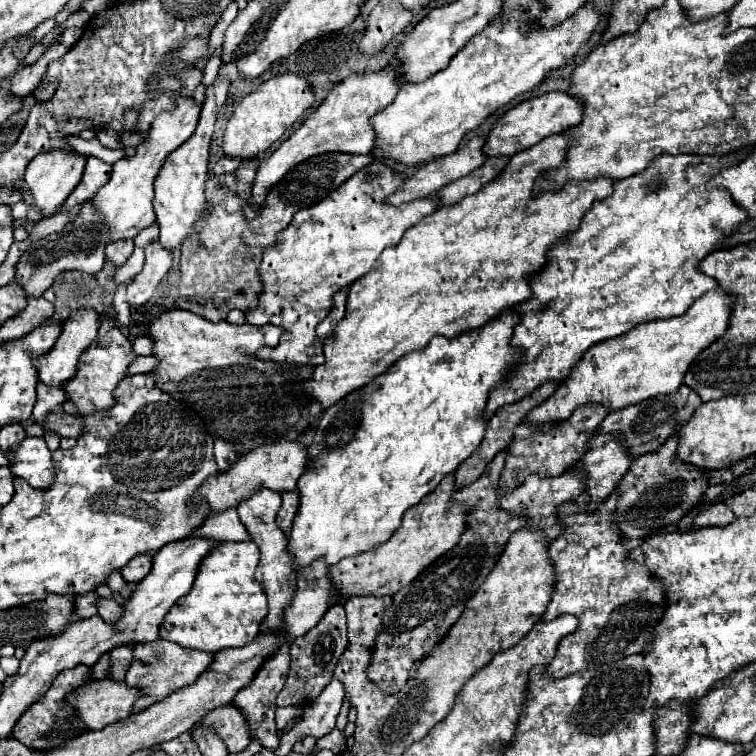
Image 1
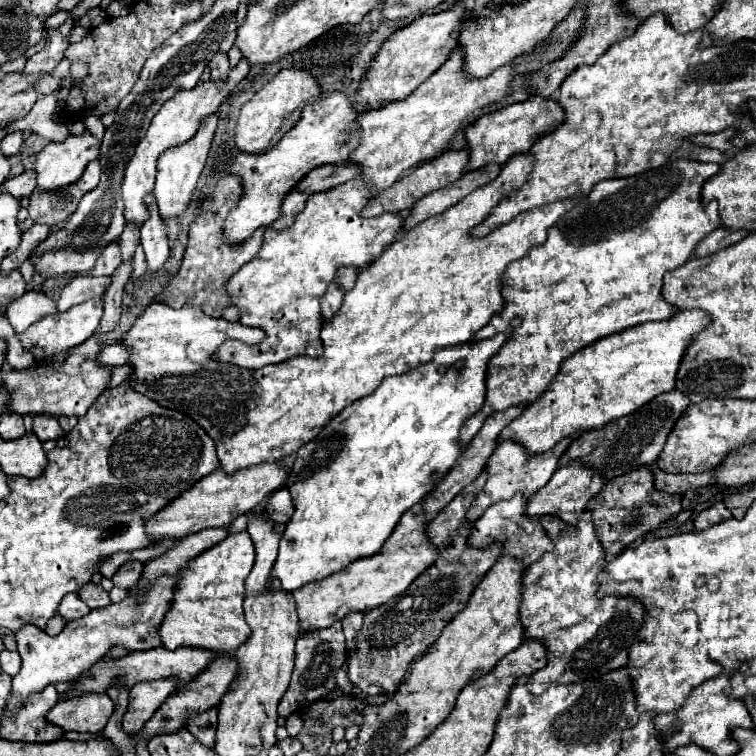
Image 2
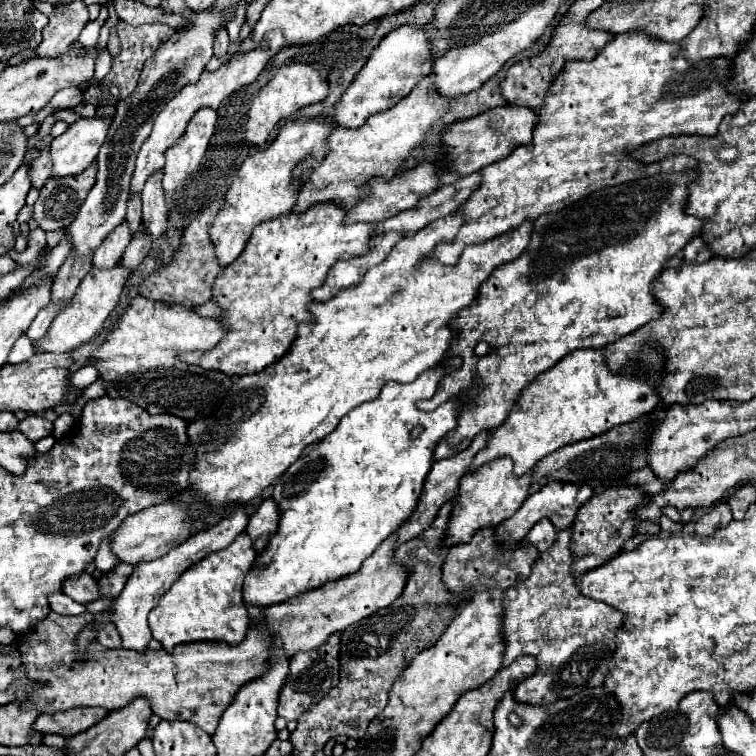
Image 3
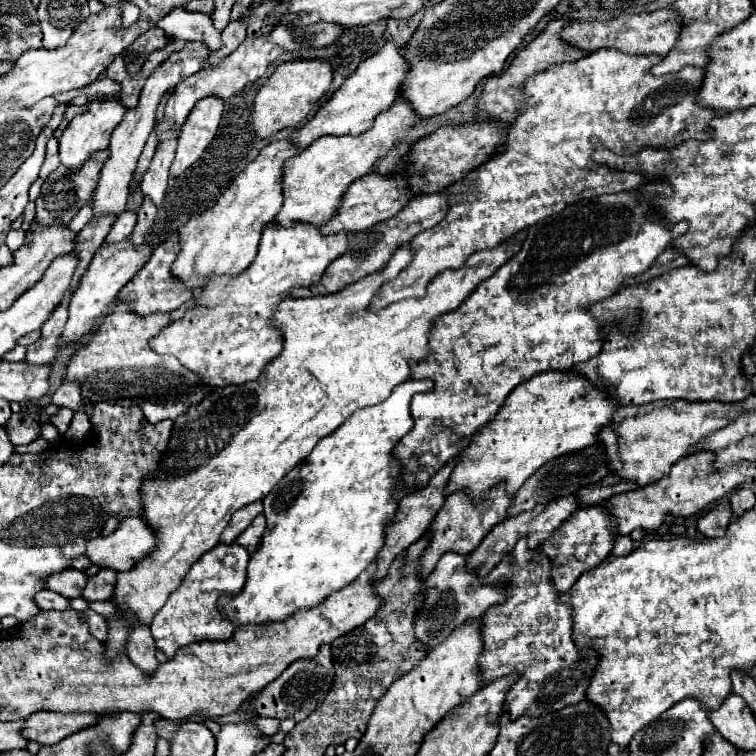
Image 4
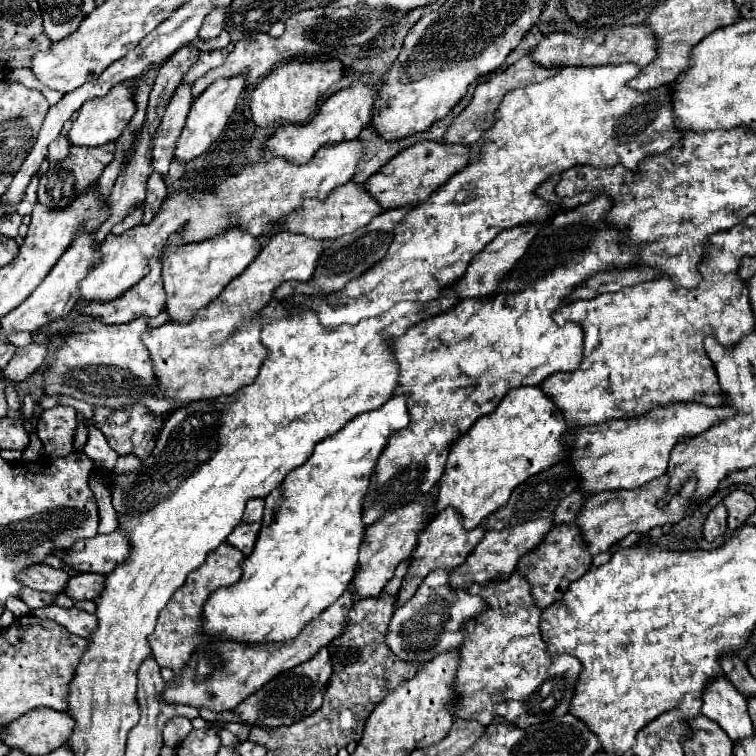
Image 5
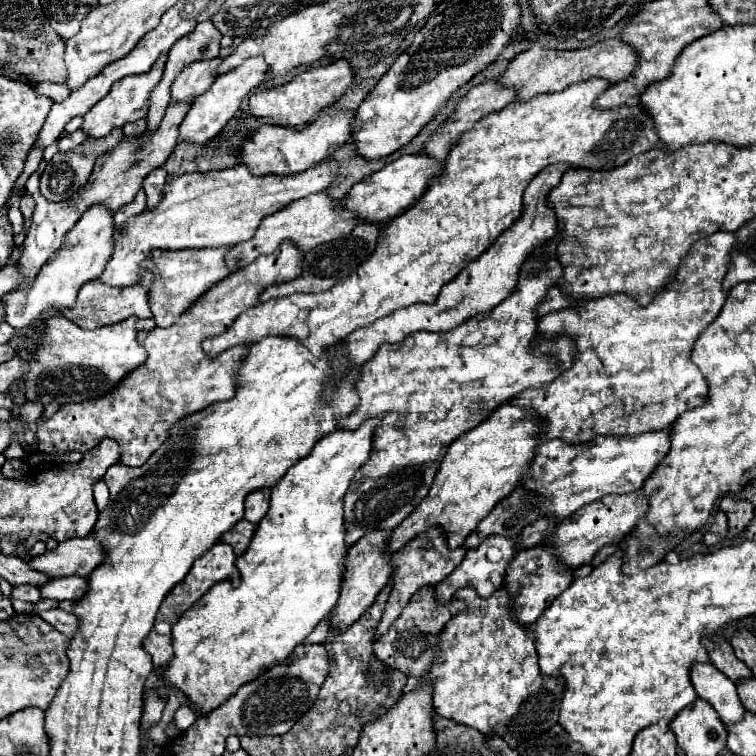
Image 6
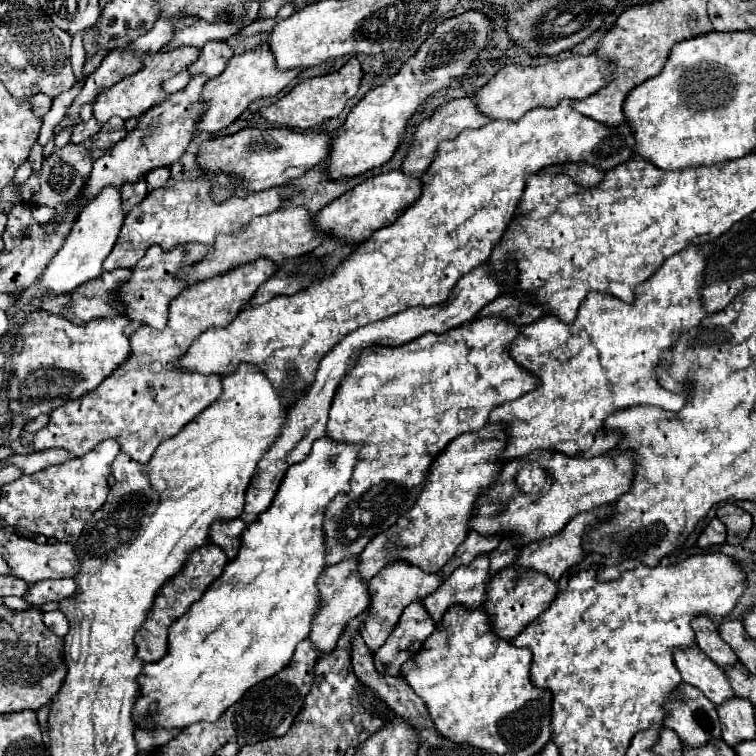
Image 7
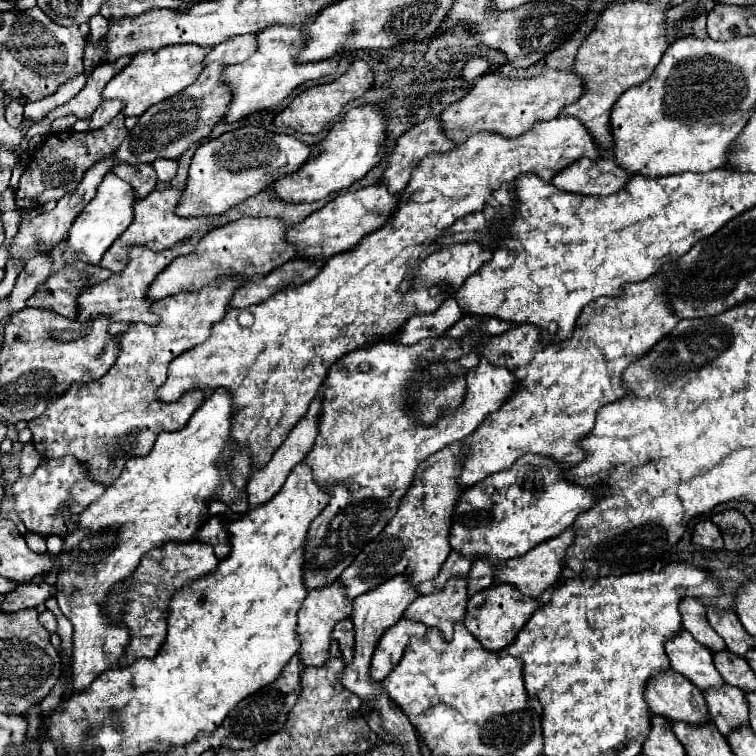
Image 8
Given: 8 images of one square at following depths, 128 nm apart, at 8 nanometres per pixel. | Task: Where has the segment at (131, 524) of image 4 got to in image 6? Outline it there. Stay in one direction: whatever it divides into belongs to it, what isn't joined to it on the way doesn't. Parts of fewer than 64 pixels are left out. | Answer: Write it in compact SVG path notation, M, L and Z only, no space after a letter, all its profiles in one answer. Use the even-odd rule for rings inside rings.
M92 534L86 538L70 538L60 542L56 550L44 552L30 560L34 570L46 572L52 578L60 576L90 576L94 568L98 568L106 560L106 550L102 542Z

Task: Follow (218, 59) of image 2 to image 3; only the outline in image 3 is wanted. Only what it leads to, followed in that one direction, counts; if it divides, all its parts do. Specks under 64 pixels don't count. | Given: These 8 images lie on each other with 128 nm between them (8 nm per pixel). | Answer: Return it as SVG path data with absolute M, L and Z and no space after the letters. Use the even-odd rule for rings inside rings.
M226 30L218 32L218 36L216 36L216 42L214 42L214 56L216 56L216 58L226 58L228 46L230 46L230 40L228 40L228 34L226 34Z

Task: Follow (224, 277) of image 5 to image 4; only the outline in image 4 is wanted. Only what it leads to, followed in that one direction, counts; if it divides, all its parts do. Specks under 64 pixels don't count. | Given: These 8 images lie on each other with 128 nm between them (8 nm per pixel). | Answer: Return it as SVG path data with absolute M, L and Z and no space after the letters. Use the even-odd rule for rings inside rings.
M274 140L260 150L256 160L248 164L232 182L232 186L218 198L216 206L190 218L180 232L180 254L172 266L174 276L178 276L188 288L196 290L204 286L204 276L212 274L240 274L256 256L260 242L260 230L264 224L274 220L280 212L284 194L282 194L282 172L284 162L292 156L298 156L302 148L292 140Z

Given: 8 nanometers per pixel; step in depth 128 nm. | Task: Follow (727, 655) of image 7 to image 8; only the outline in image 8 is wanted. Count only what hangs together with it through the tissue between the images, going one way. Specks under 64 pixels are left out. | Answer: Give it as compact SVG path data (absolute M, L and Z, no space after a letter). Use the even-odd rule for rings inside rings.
M682 600L680 612L682 612L684 630L688 630L700 644L704 644L714 654L726 652L726 644L714 632L714 628L708 624L706 608L704 608L704 604L700 600Z

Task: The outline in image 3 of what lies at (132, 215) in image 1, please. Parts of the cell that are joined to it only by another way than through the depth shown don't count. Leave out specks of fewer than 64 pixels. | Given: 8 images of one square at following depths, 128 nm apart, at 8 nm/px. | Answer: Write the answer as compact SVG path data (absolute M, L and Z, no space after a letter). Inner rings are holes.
M264 40L264 42L262 42L258 48L254 48L252 52L230 58L230 60L228 60L222 68L218 68L216 72L206 72L206 70L204 70L202 76L200 76L200 80L198 80L196 84L188 84L186 88L182 88L182 90L162 108L162 112L160 112L160 114L156 116L156 120L154 120L152 134L144 140L144 144L142 144L142 148L140 148L140 152L138 152L136 170L134 170L132 182L130 182L130 194L132 194L132 196L138 196L140 190L142 190L142 186L144 186L144 182L146 182L154 172L158 172L158 170L164 168L164 152L166 152L170 146L174 146L174 144L184 136L190 118L192 118L200 108L214 108L214 110L216 110L226 96L230 96L232 92L240 90L242 86L252 84L252 82L258 78L258 74L264 70L266 62L270 60L268 56L270 56L270 54L266 52L266 40Z

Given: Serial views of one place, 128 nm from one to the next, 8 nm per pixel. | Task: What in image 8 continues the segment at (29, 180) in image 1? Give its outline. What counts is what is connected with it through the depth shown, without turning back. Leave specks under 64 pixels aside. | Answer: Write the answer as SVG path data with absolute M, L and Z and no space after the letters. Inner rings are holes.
M180 44L180 48L162 48L162 52L142 52L132 58L128 66L124 66L104 88L104 100L122 100L124 116L142 116L150 106L182 92L186 86L194 84L198 72L202 72L202 56L206 56L210 48L198 48L194 44Z

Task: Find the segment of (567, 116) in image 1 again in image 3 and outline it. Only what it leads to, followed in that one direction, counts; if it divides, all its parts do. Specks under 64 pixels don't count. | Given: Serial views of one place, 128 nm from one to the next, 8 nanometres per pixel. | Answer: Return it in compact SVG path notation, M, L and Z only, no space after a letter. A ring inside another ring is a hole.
M500 106L500 108L488 110L484 114L478 114L474 118L454 122L442 134L442 142L450 152L450 158L454 162L456 172L460 176L468 176L472 172L482 170L488 164L494 164L494 162L506 158L518 146L530 144L536 124L538 124L538 116L534 114L532 108L526 108L526 106Z

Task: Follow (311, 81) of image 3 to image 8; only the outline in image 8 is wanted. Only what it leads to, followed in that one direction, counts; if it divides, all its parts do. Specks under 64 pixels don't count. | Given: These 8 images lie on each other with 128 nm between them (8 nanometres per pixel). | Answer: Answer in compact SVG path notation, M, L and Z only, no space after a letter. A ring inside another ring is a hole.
M354 60L352 66L348 68L348 72L342 74L338 80L328 82L328 84L320 84L320 86L312 86L312 88L304 90L302 94L298 94L290 102L290 106L276 112L274 126L292 128L292 130L302 132L302 134L318 134L340 114L340 110L344 108L346 102L360 98L370 86L372 86L372 70L370 70L370 66L366 62L362 62L362 60Z

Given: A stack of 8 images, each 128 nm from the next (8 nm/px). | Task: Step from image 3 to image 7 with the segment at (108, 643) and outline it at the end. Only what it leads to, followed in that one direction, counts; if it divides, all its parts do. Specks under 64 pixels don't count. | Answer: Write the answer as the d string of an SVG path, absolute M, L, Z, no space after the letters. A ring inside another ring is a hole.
M56 610L56 612L44 612L44 624L46 624L54 634L58 634L58 636L62 636L62 638L68 634L68 628L70 628L68 618L62 616L60 610Z

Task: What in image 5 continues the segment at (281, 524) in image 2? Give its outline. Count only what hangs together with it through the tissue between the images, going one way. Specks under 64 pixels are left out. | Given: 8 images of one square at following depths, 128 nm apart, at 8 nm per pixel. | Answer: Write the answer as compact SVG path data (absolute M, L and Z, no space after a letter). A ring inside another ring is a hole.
M254 522L254 524L238 524L232 530L232 534L228 536L228 542L234 544L246 556L250 556L252 550L254 550L254 542L258 538L258 532L260 532L260 522Z

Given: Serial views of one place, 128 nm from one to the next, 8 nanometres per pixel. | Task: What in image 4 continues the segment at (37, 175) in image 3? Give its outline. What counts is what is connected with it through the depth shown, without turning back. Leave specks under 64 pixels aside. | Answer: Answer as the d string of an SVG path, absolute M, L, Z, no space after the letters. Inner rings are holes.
M50 138L48 140L48 150L46 150L46 160L44 160L42 170L40 170L40 178L46 180L48 174L54 172L58 166L60 166L60 160L58 160L58 142L56 142L56 138Z

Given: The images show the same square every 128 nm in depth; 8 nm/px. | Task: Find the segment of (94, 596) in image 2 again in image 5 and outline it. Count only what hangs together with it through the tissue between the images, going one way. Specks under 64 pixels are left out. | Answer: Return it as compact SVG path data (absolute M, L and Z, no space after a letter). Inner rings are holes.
M36 564L36 566L26 568L26 572L22 572L20 580L24 582L24 586L28 586L32 590L60 594L66 590L70 576L64 570L56 570L46 564Z

